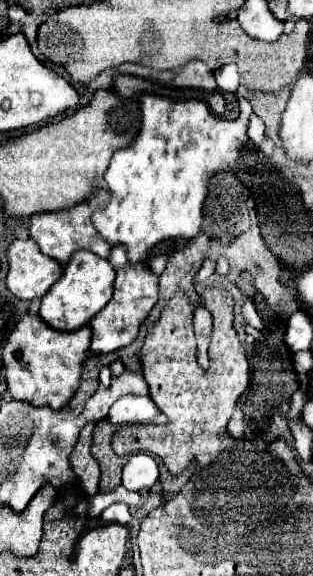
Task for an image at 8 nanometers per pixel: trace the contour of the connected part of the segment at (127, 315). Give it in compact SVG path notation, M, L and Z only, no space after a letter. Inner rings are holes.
M119 244L115 248L111 248L109 254L109 262L113 264L117 278L113 284L113 298L109 300L109 304L95 314L95 318L91 320L91 330L93 330L93 338L91 338L91 350L97 354L107 354L107 352L115 352L119 348L129 346L139 332L141 322L145 320L145 316L149 314L149 310L155 306L157 298L159 298L159 274L155 274L147 264L139 262L139 264L131 264L127 260L127 252L125 248Z

